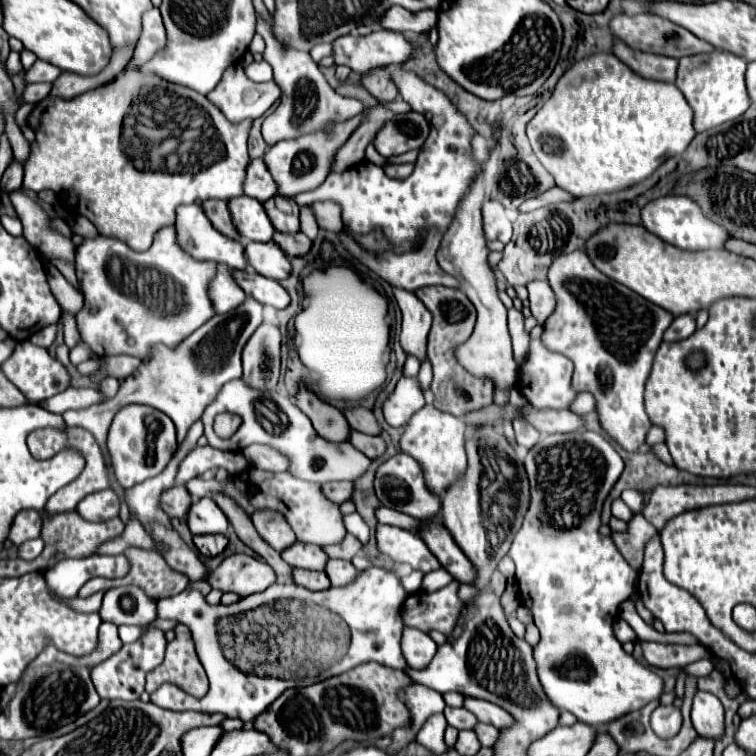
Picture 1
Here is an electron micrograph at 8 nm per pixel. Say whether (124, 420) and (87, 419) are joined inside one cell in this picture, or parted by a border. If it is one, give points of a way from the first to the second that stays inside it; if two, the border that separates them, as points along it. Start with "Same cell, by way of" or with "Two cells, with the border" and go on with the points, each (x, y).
Two cells, with the border (112, 460), (110, 460), (110, 453), (107, 451), (107, 431), (110, 429), (114, 416), (124, 406), (132, 404), (146, 405), (163, 412)

